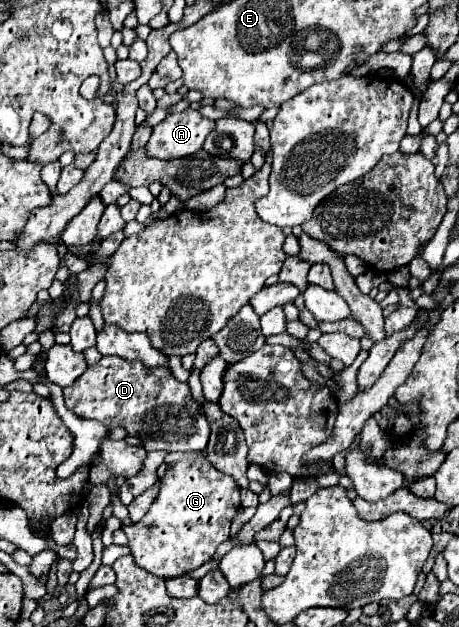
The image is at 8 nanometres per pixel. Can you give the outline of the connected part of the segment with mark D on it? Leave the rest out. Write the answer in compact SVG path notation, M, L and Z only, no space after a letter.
M102 356L102 360L94 366L88 366L88 370L70 386L64 388L64 400L70 412L74 412L78 418L92 418L102 422L104 426L112 428L124 428L130 436L144 436L144 448L148 452L152 450L166 450L166 452L178 452L178 450L204 450L208 444L210 426L202 412L198 410L198 404L190 396L190 388L182 382L178 382L172 372L162 372L162 368L146 368L138 362L128 362L120 356Z

